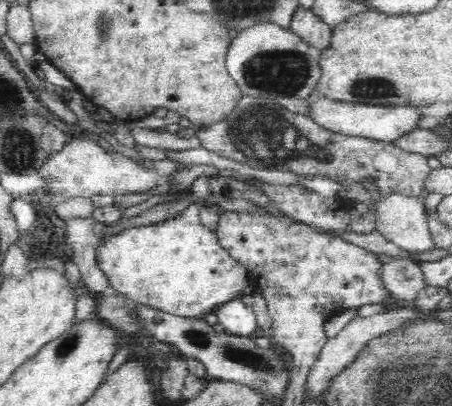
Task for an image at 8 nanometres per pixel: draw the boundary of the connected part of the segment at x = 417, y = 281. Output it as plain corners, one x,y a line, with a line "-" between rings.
388,258
388,264
380,270
380,279
395,300
406,300
409,304
416,299
420,290
426,288
422,269
408,259

